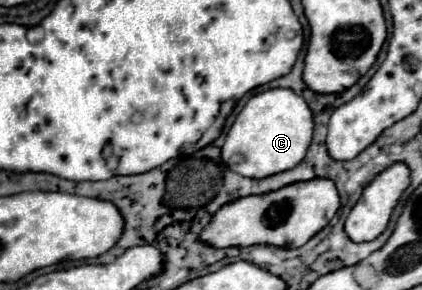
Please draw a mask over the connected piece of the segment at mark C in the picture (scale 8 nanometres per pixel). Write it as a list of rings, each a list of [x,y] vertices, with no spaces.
[[[267,89],[249,97],[243,111],[237,115],[221,147],[221,159],[227,169],[243,177],[263,179],[299,165],[311,145],[311,137],[313,115],[305,99],[291,89]]]

